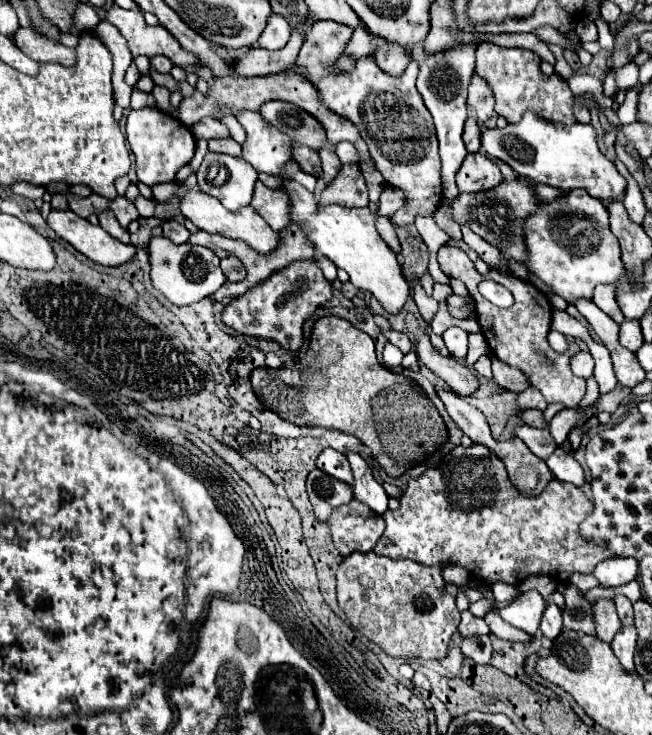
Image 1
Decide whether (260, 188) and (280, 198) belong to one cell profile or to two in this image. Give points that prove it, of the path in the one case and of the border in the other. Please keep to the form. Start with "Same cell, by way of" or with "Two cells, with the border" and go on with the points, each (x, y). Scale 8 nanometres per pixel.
Same cell, by way of (267, 197)

